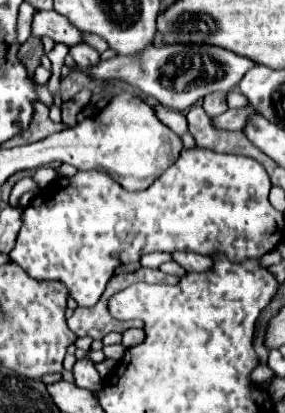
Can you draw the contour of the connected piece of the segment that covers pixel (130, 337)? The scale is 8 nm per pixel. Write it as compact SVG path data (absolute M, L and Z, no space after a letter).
M127 329L123 333L123 347L131 347L131 345L139 345L145 339L143 329Z

